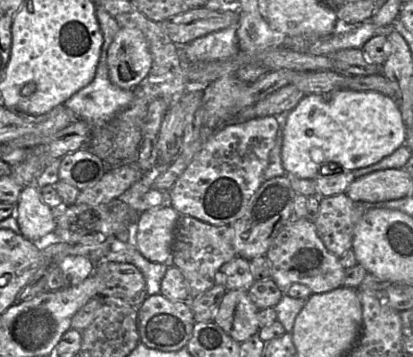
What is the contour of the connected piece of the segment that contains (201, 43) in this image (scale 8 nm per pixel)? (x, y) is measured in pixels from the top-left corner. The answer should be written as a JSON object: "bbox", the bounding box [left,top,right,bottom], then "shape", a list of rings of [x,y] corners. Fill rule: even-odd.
{"bbox":[177,23,240,61],"shape":[[[238,23],[232,24],[222,30],[199,37],[185,46],[177,46],[183,49],[183,52],[190,61],[227,60],[233,56],[236,56],[240,52],[238,46],[237,28]]]}

